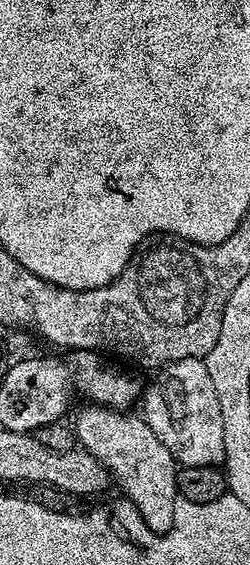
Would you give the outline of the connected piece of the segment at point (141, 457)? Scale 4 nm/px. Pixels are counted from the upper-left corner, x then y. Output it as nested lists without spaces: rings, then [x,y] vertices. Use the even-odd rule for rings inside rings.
[[[86,405],[72,419],[77,442],[89,455],[95,455],[110,471],[111,480],[122,490],[144,521],[159,533],[174,526],[178,494],[180,464],[168,453],[164,441],[152,433],[145,418],[129,419],[129,414],[101,405]]]

